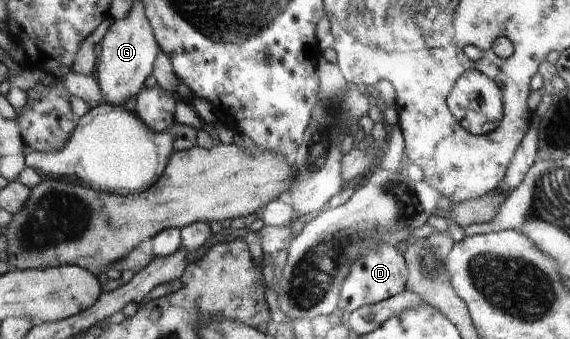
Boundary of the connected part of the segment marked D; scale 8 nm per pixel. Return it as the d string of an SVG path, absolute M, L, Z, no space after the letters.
M382 243L376 251L369 251L360 262L356 263L343 284L339 299L338 312L350 312L362 306L369 306L408 289L409 268L405 256L398 248Z

